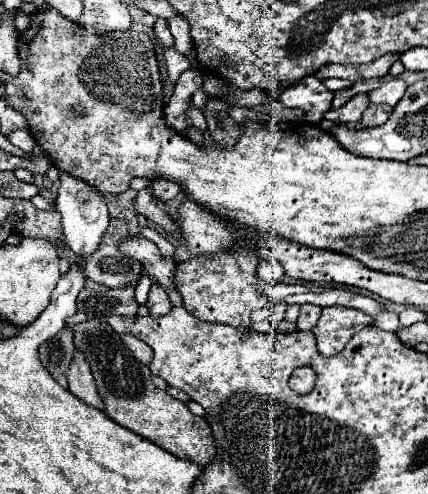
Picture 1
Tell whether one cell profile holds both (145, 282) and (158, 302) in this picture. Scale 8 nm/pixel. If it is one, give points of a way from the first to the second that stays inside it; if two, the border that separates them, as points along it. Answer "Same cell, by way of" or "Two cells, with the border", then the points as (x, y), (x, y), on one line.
Two cells, with the border (146, 304), (149, 291), (151, 290), (153, 283), (156, 282)

